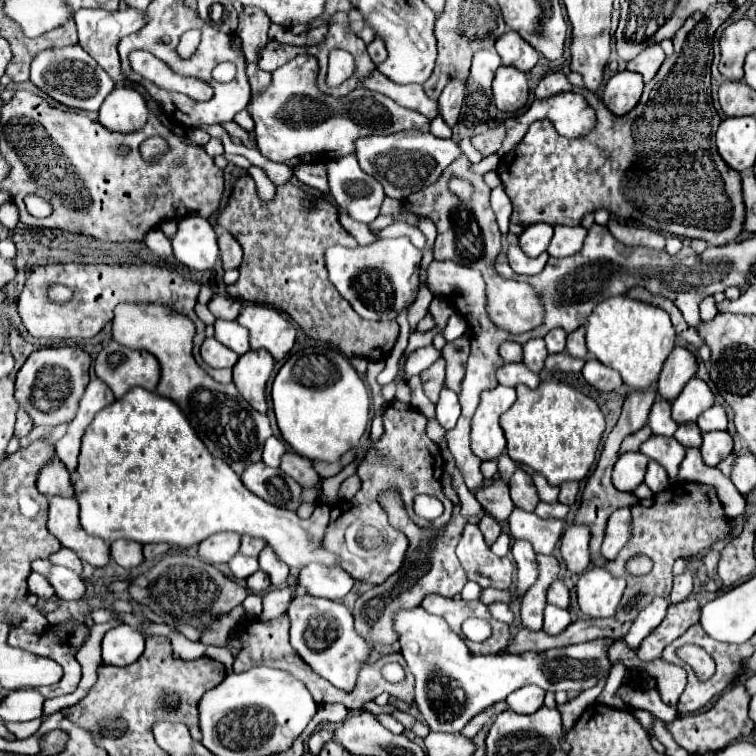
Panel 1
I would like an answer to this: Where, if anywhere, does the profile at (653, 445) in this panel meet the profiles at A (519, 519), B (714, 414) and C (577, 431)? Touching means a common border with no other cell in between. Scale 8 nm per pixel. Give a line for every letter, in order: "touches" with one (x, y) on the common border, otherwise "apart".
A: apart
B: apart
C: apart

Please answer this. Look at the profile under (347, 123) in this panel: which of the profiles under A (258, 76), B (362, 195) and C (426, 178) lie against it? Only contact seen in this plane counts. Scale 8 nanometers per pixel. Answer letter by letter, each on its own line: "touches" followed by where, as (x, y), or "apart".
A: touches (265, 88)
B: touches (340, 157)
C: touches (386, 133)

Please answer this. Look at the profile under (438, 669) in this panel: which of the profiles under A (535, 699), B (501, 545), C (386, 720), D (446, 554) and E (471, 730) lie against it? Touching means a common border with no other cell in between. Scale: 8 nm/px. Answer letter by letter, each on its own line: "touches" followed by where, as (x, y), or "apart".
A: touches (525, 686)
B: apart
C: apart
D: touches (395, 618)
E: touches (481, 711)

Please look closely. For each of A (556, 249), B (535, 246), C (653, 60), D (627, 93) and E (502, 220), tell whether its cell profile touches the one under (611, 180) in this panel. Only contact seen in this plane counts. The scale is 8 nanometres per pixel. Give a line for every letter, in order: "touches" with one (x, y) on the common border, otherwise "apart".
A: touches (566, 225)
B: touches (539, 222)
C: touches (657, 72)
D: touches (624, 113)
E: touches (509, 201)

